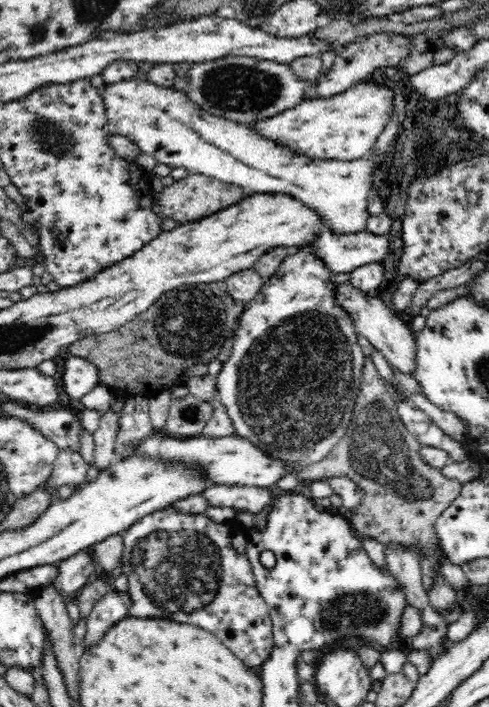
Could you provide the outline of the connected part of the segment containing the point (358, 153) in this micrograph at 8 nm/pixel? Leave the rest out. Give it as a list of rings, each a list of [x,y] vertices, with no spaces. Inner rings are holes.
[[[366,81],[327,99],[303,100],[294,108],[252,125],[262,136],[310,158],[348,161],[367,156],[393,114],[392,88]]]

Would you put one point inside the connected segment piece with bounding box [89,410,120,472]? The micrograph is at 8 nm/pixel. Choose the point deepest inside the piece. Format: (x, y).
(104, 437)

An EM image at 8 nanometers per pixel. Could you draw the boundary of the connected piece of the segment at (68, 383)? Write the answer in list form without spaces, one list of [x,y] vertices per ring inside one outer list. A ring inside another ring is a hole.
[[[68,356],[62,372],[62,386],[70,399],[81,399],[100,386],[98,367],[89,360]]]

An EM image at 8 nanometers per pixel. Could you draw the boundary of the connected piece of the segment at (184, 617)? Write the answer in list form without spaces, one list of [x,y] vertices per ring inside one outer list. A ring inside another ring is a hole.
[[[173,506],[153,512],[149,518],[138,520],[137,524],[134,524],[126,532],[122,533],[123,555],[120,560],[120,566],[122,574],[126,575],[128,584],[127,593],[130,597],[128,616],[134,616],[134,618],[168,618],[168,620],[176,620],[176,622],[194,624],[194,626],[215,634],[222,641],[222,644],[225,644],[240,660],[244,661],[246,666],[259,669],[261,664],[264,664],[270,658],[275,642],[273,641],[272,619],[270,618],[269,608],[257,589],[257,582],[247,557],[248,541],[249,535],[247,530],[238,529],[231,523],[214,523],[214,520],[204,513],[180,512]]]

